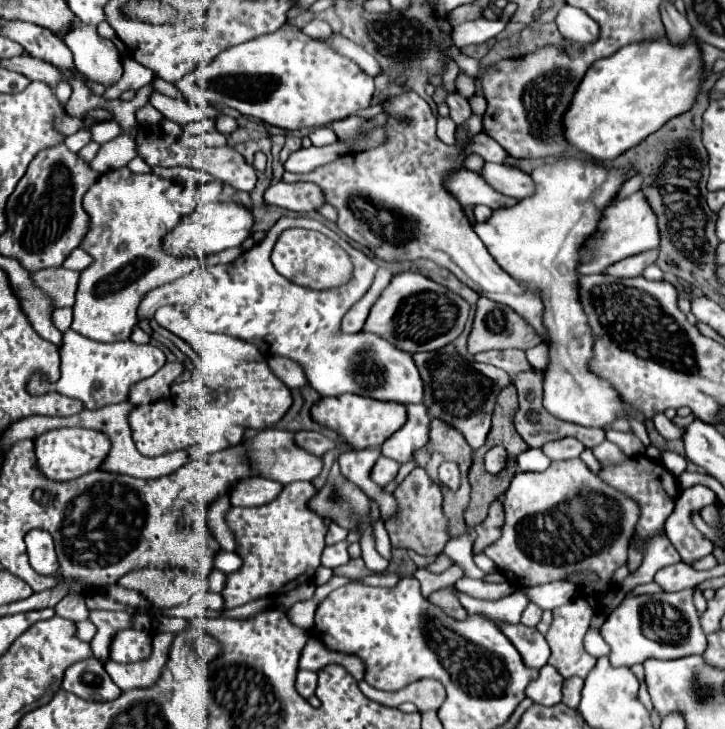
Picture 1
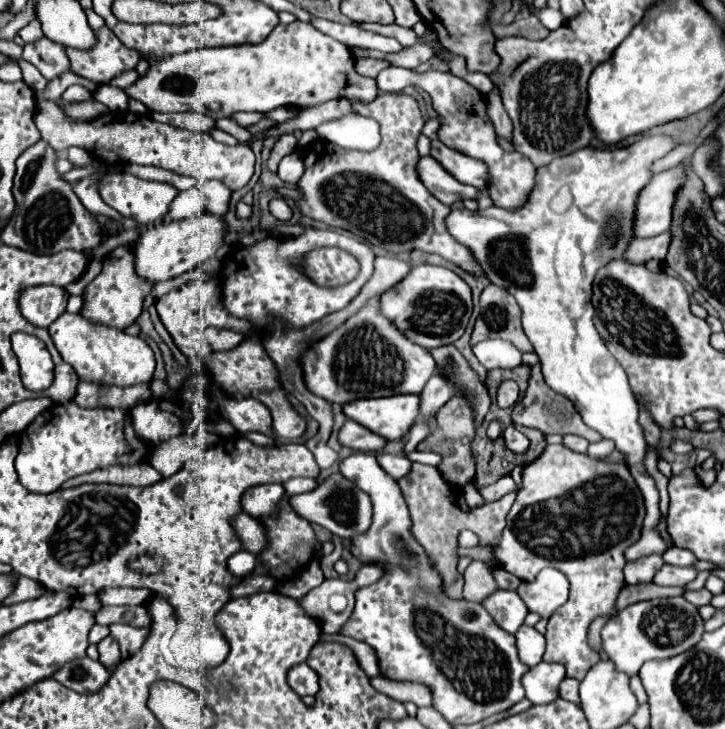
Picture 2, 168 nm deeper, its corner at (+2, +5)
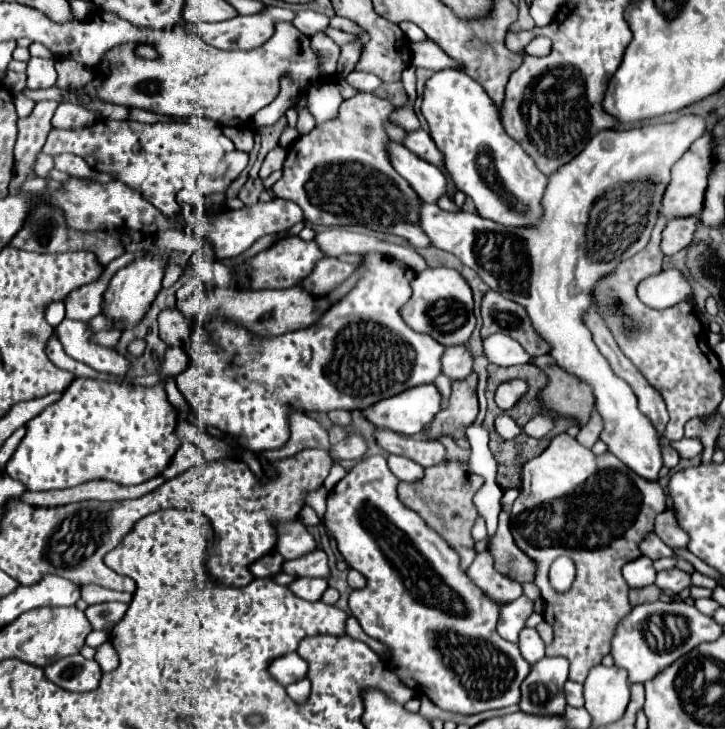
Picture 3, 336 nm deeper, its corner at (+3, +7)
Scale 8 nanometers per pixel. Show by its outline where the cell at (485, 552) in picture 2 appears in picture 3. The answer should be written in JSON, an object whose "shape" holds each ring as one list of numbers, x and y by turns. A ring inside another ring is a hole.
{"shape":[[500,512,500,524,492,538,488,538,488,552,494,558,494,568,516,580,516,582,532,582,534,578,534,562,526,558,526,554,520,554,518,546,514,546,514,540,510,538,510,526,508,526,508,512]]}

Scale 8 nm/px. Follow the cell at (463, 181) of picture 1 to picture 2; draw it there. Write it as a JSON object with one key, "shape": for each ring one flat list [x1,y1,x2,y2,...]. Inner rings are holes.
{"shape":[[431,156,419,158,419,180,423,180,423,186,443,204,451,206,457,200,465,200,465,198,475,198,477,196,477,188,461,184,459,180,455,180,437,160,433,160]]}

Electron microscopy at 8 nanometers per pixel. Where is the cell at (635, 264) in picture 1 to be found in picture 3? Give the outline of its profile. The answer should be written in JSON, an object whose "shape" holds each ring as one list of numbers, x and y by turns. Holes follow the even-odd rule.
{"shape":[[674,218,668,220,664,232,662,232,662,242,660,242,660,250,670,256,676,254,678,250,686,248,692,242,692,232,694,232,694,222,696,218]]}

